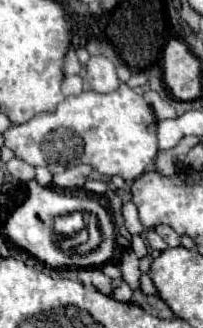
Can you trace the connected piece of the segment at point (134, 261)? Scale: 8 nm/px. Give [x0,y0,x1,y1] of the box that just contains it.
[122,249,140,291]

